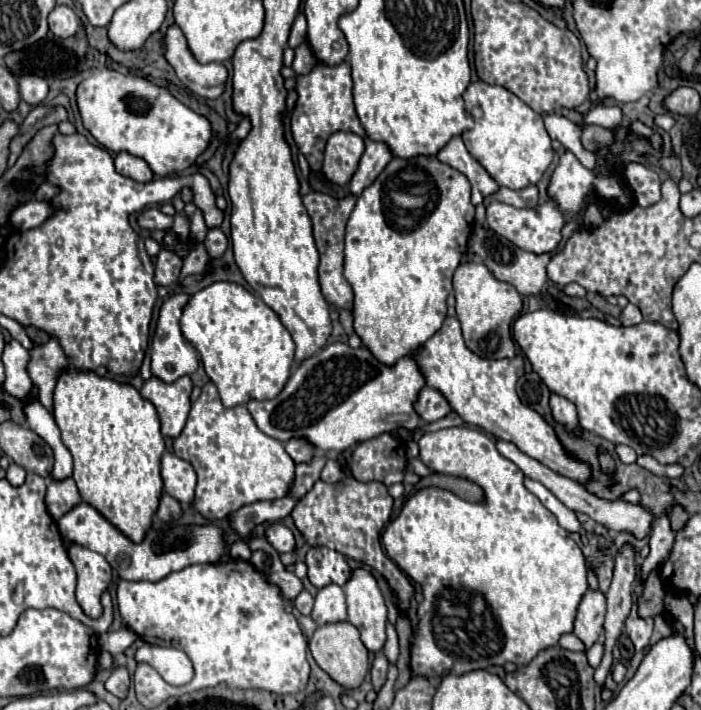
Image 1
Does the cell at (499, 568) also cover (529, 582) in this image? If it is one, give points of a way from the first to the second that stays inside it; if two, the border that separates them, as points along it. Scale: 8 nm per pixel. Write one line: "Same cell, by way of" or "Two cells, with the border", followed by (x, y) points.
Same cell, by way of (508, 562), (515, 573), (520, 584)

